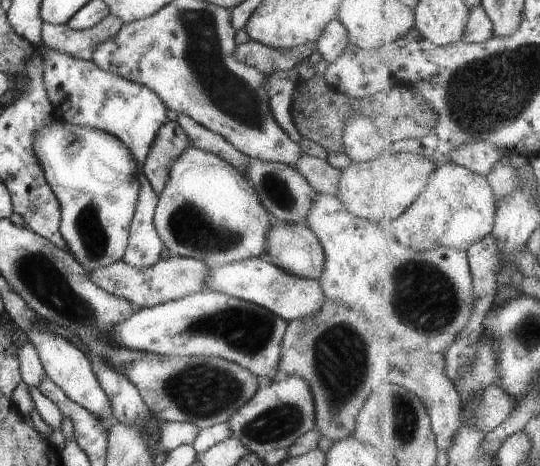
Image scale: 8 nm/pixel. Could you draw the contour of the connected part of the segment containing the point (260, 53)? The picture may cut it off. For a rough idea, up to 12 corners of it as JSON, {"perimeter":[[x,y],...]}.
{"perimeter":[[249,38],[231,50],[243,65],[267,75],[294,68],[316,48],[310,41],[273,49]]}

